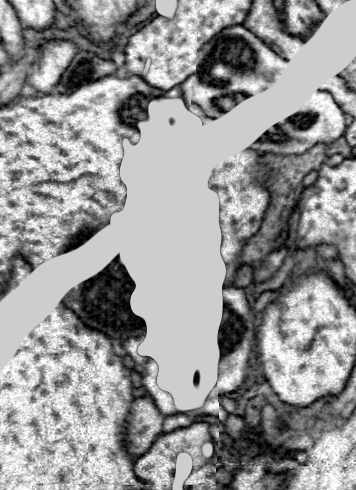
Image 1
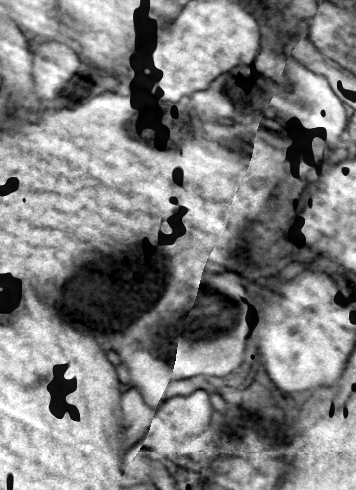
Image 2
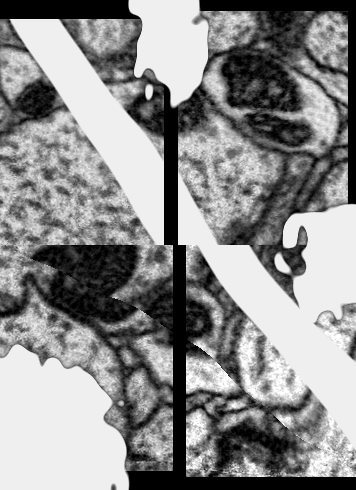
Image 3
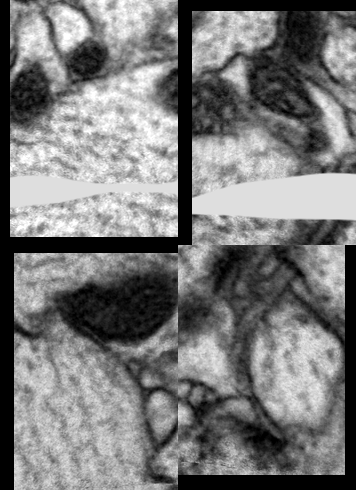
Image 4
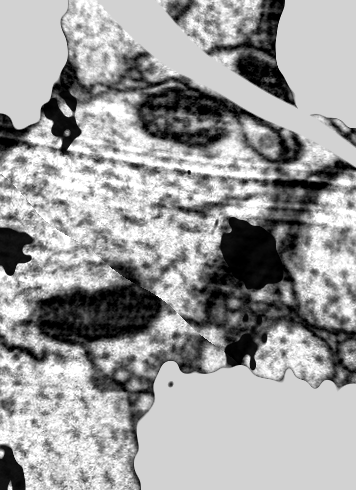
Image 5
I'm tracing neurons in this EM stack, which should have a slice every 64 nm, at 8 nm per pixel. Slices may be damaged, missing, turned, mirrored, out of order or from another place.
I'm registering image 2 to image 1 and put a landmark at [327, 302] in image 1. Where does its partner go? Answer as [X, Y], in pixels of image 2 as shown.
[324, 289]

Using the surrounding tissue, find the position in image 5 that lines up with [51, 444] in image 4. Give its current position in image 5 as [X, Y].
[31, 448]

